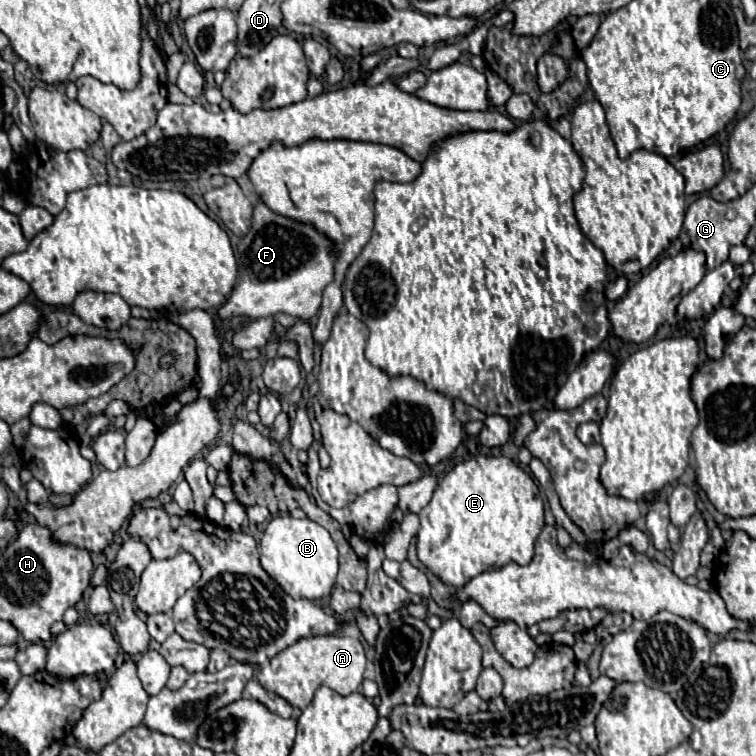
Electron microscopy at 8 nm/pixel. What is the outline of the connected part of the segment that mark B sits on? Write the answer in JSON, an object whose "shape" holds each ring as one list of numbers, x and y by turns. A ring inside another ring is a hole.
{"shape":[[276,516,268,522,260,540,260,566,294,600,320,600,330,596,338,574,338,550,328,530,312,520]]}

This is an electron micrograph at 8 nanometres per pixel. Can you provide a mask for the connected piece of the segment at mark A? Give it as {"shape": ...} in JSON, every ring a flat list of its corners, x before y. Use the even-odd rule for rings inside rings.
{"shape":[[324,634,324,636,302,638,296,644,288,646,286,650,278,652,268,662,268,666,260,668,256,678,266,690,288,700,292,708,304,710,310,704,314,690,322,684,326,684,328,688,336,690,342,696,356,692,364,680,362,676,364,670,366,670,366,654,358,638]]}

